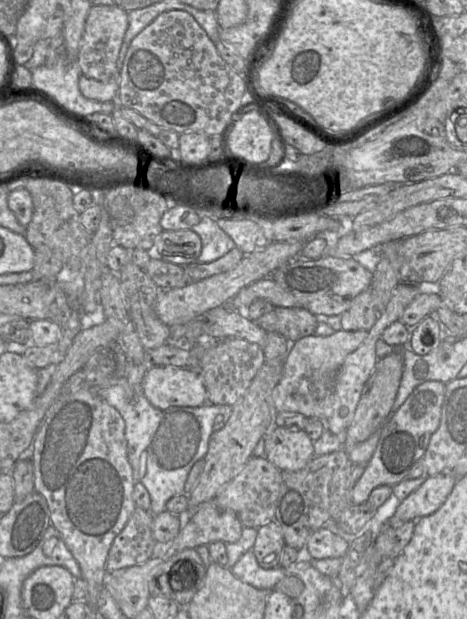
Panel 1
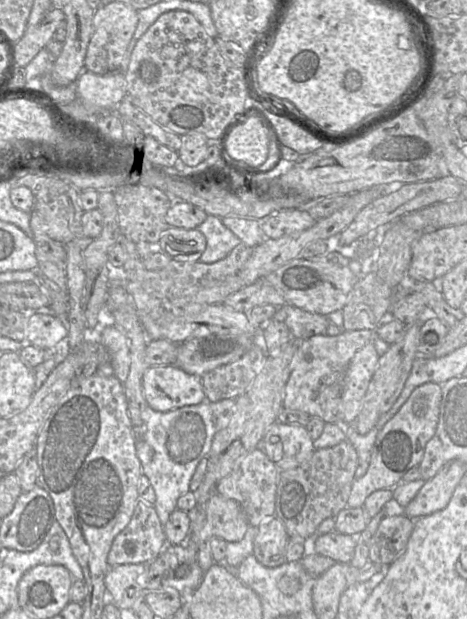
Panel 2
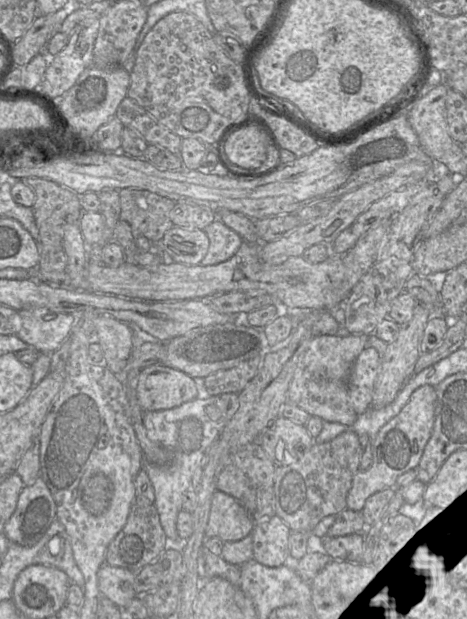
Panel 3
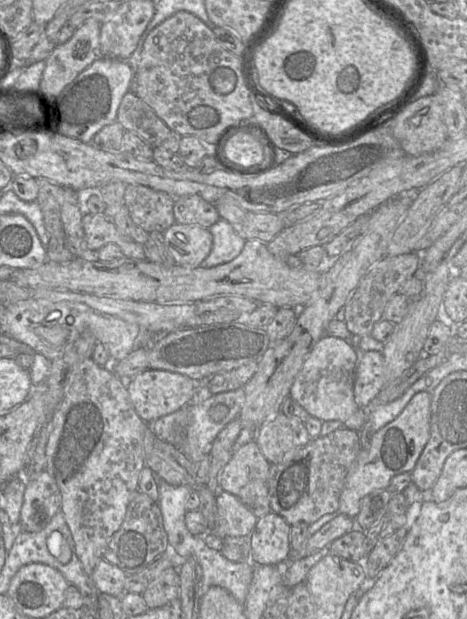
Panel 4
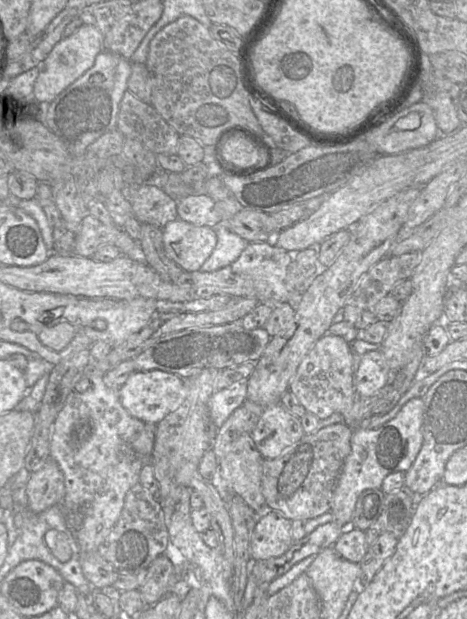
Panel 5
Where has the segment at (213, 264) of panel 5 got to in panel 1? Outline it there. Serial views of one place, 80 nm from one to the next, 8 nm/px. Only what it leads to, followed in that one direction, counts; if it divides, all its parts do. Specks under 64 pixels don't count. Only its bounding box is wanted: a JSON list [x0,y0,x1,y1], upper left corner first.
[191,216,235,262]

